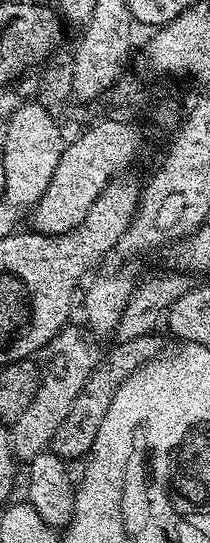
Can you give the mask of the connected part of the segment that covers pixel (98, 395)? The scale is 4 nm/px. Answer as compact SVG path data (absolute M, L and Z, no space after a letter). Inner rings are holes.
M148 333L132 337L126 341L117 341L114 349L105 349L97 366L91 371L87 383L83 383L83 391L75 395L75 403L71 403L71 411L67 411L67 419L59 431L55 431L51 452L62 461L72 463L80 462L92 449L95 443L95 435L99 435L99 427L103 427L103 418L111 407L111 399L115 399L115 391L128 379L132 373L139 371L148 361L162 356L160 336L157 333Z

